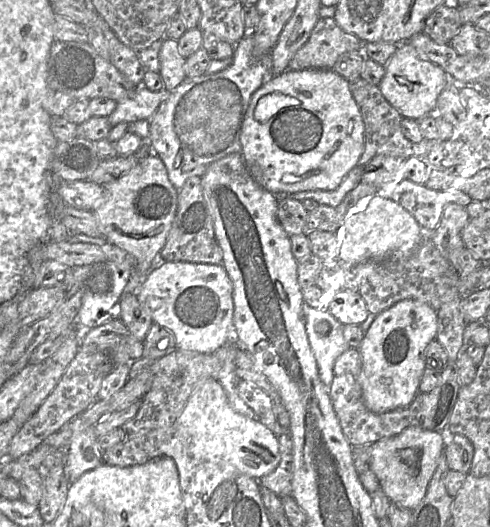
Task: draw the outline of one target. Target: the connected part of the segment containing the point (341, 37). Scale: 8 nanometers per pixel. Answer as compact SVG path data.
M320 18L308 41L296 52L289 69L332 69L338 57L350 51L362 51L364 43L343 31L334 18Z

